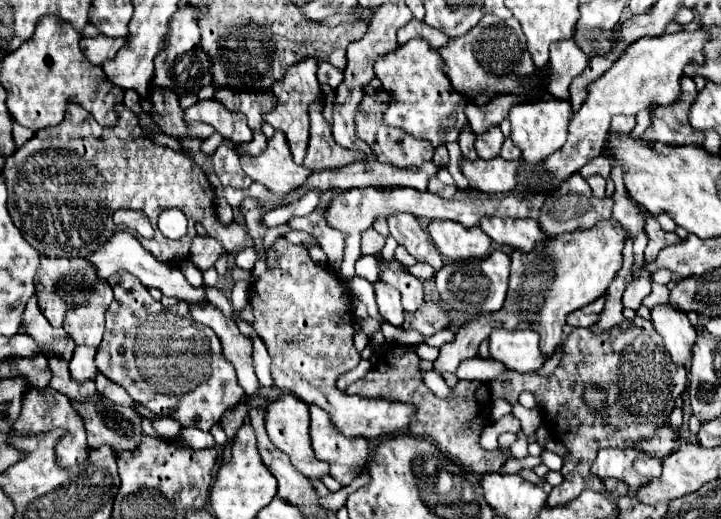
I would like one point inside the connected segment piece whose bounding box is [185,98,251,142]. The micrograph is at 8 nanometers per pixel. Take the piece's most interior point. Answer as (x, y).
(231, 125)

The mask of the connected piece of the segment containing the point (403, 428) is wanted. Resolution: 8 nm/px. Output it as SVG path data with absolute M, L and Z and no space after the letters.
M285 238L275 240L275 250L279 254L279 260L273 270L267 270L261 278L257 278L249 286L249 302L253 306L253 328L263 338L269 356L273 360L271 364L271 376L283 392L289 392L297 398L301 398L307 404L317 404L323 408L337 430L345 434L347 438L379 438L379 436L395 436L395 434L407 434L409 422L417 414L417 406L403 404L403 402L389 402L381 398L361 398L361 396L347 396L335 388L335 364L347 364L347 362L359 362L361 356L353 346L353 302L351 294L345 288L345 282L341 282L329 266L317 266L309 254L307 248L301 244L291 244Z

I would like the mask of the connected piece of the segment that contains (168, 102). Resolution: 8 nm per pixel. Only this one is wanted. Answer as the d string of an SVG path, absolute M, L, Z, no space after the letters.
M159 88L153 90L151 94L153 100L153 120L161 128L161 132L173 136L173 138L183 138L187 136L187 124L183 122L183 110L179 106L179 98L175 92Z

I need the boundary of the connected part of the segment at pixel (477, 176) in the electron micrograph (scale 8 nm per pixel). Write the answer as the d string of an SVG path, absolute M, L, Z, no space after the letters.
M503 158L493 160L461 160L461 170L465 178L469 180L471 188L487 192L487 194L499 194L499 192L513 192L517 188L521 162L507 162Z

